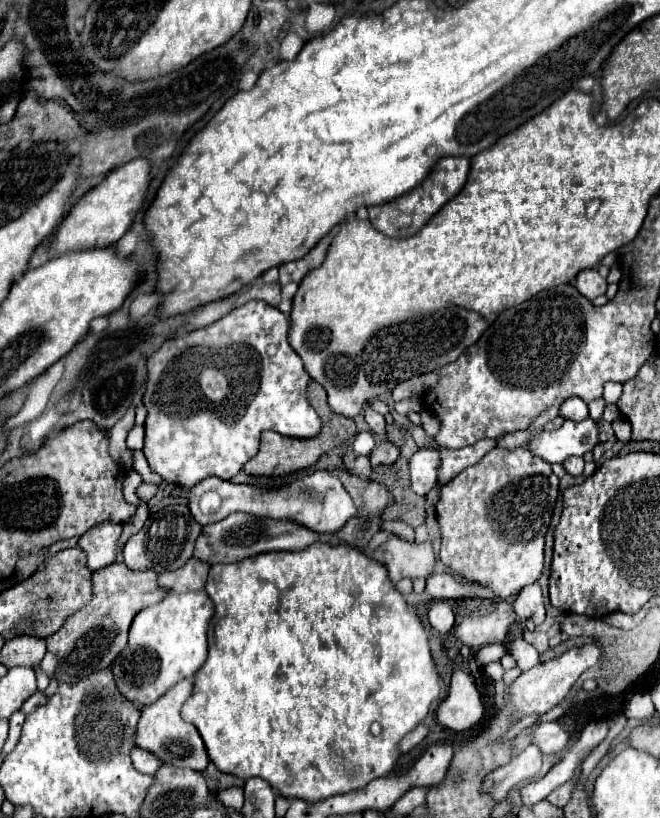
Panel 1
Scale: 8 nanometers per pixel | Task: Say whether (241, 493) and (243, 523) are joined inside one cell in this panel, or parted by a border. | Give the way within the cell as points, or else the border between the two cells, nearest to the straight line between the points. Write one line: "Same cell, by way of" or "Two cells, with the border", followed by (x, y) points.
Two cells, with the border (203, 526), (220, 522), (220, 520), (234, 512), (246, 512), (246, 514), (273, 519), (290, 519), (298, 524)

